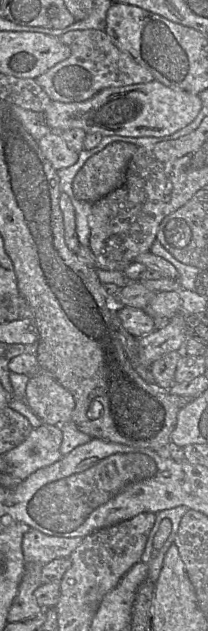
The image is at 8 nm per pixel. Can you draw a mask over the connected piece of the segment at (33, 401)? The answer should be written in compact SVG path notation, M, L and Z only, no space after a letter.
M43 371L29 376L24 399L31 411L50 425L69 422L75 407L73 395Z

